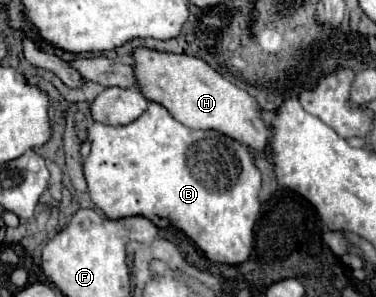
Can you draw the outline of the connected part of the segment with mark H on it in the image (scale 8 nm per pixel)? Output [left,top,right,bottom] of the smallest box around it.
[133,47,271,151]

